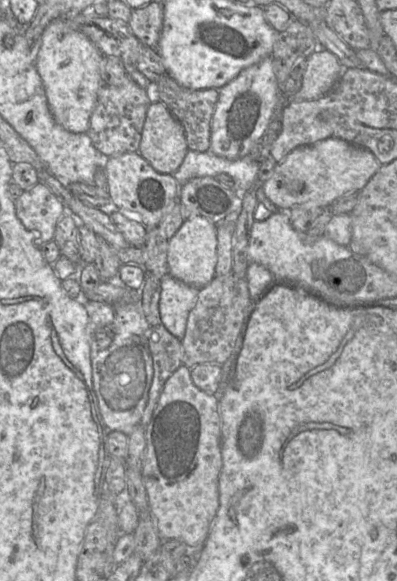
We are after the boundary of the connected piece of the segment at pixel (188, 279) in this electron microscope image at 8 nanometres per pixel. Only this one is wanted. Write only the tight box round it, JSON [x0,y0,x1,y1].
[167,216,217,290]

